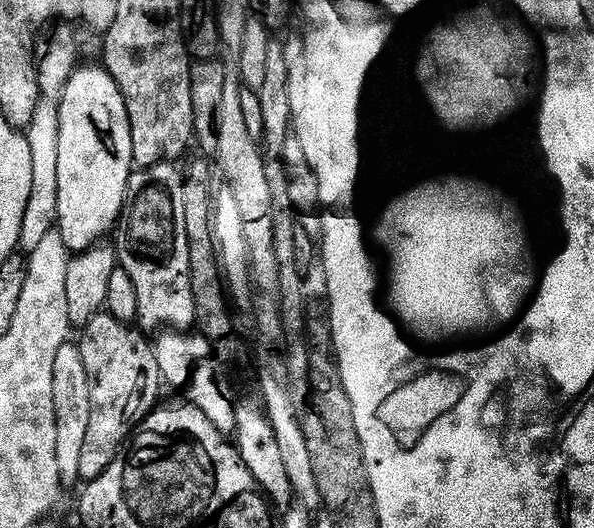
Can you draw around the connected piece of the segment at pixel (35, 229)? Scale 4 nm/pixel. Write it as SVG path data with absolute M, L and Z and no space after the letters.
M38 99L35 114L29 127L24 129L27 142L31 146L31 194L27 194L27 210L23 210L23 226L19 230L17 248L27 254L57 223L57 199L59 181L55 179L55 162L59 159L59 118L57 101Z

